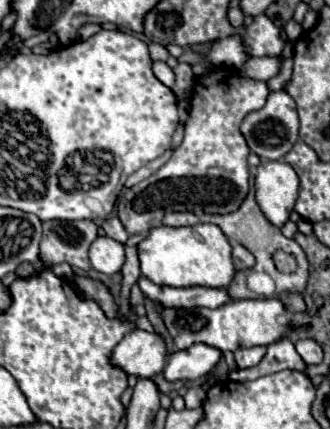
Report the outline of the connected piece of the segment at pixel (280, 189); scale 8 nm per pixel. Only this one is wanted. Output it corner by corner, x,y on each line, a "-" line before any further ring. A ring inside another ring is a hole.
264,160
254,176
256,204
274,226
284,226
294,210
300,180
290,164
282,160

